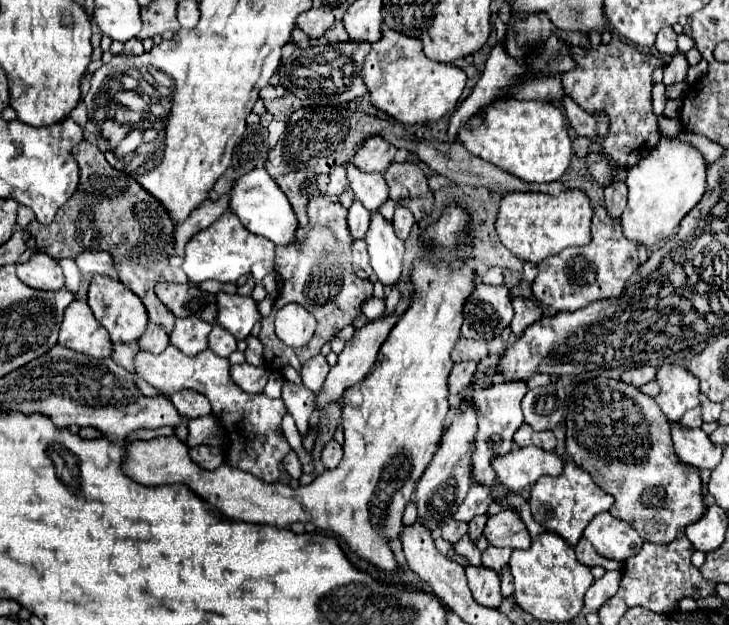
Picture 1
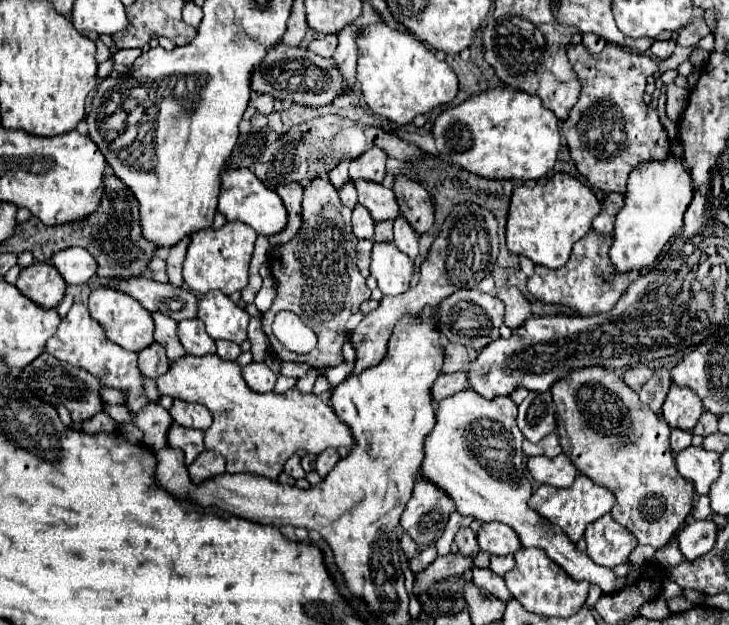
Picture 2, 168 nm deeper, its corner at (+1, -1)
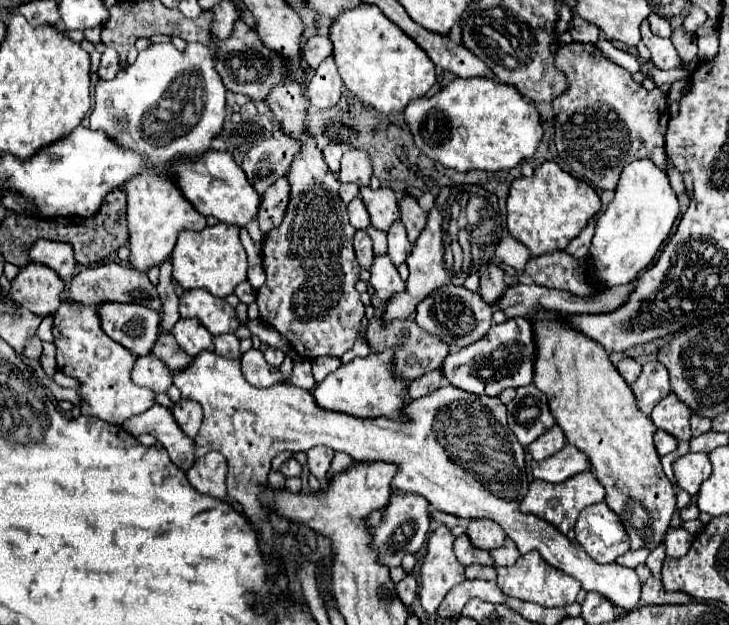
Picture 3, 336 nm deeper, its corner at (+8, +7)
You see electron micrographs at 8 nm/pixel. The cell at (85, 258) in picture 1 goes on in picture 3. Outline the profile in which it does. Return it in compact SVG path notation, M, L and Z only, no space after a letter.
M37 239L31 247L29 259L41 265L51 267L53 271L57 271L57 275L61 279L75 275L75 251L73 245L67 241L47 241L47 239Z

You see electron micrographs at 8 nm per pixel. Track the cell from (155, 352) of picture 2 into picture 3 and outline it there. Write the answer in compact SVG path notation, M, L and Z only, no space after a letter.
M147 353L137 357L131 371L131 379L141 387L149 387L155 393L159 393L167 391L167 387L171 385L171 371L153 353Z

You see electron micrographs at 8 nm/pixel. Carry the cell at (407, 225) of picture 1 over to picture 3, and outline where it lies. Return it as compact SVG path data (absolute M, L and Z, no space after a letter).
M401 219L393 221L393 225L387 231L387 237L389 237L389 251L387 253L389 253L391 261L399 267L401 263L405 263L405 259L409 257L409 253L413 249L413 243L407 239L405 225L401 223Z

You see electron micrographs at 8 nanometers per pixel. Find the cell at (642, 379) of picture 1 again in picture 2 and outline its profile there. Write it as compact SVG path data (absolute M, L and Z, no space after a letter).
M638 365L638 367L632 367L624 373L624 383L628 387L632 387L634 391L640 391L640 387L652 377L652 369L648 369L646 365Z

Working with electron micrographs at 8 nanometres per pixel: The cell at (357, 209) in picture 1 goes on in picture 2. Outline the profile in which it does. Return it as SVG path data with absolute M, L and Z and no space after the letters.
M360 203L352 211L352 231L358 239L372 239L374 237L374 219L370 217L368 209Z

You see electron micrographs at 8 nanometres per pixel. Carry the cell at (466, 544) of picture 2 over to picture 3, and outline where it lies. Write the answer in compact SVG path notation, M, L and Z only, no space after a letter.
M463 533L463 535L459 535L457 539L455 539L455 555L457 555L457 559L459 559L459 563L461 565L473 565L473 563L481 563L481 565L493 565L493 561L491 561L491 555L487 553L487 551L481 551L481 549L477 549L471 541L469 541L469 537Z

